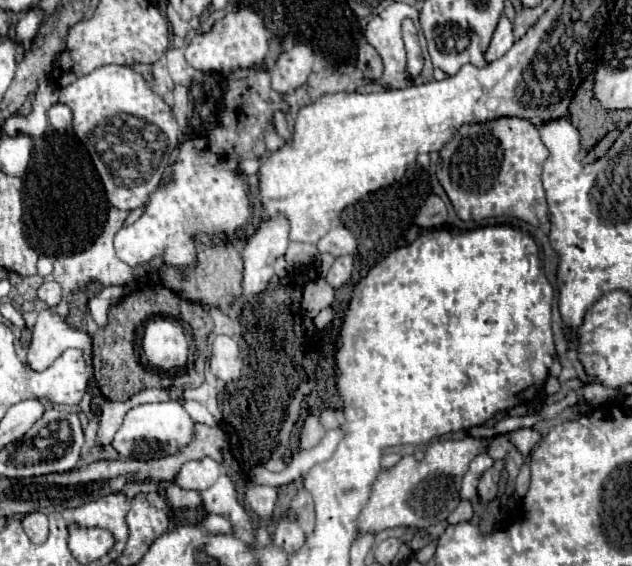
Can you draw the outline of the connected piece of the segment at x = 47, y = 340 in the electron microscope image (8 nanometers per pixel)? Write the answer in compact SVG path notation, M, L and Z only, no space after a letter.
M52 308L40 310L36 326L32 330L32 344L28 348L28 364L34 370L44 370L68 348L82 350L86 364L92 364L90 334L70 326L66 318Z

